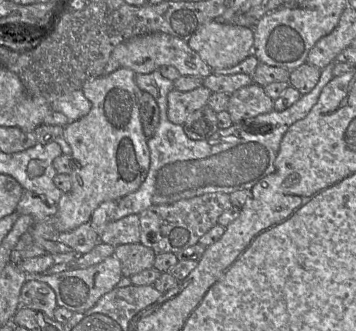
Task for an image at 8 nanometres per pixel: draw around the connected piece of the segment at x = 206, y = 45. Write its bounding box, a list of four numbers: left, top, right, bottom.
[187,20,254,68]

